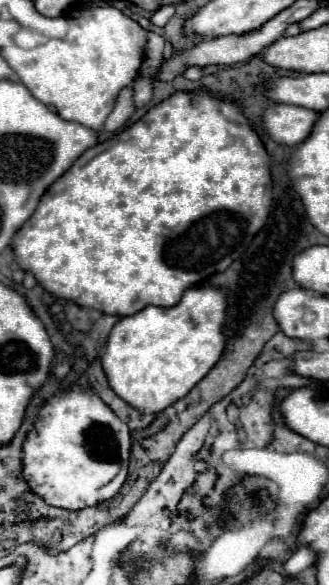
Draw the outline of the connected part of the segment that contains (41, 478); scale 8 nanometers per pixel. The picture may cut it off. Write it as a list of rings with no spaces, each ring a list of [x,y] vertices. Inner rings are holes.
[[[73,387],[39,409],[39,421],[23,443],[23,477],[45,503],[83,509],[111,499],[127,477],[131,437],[127,425],[93,391]]]

